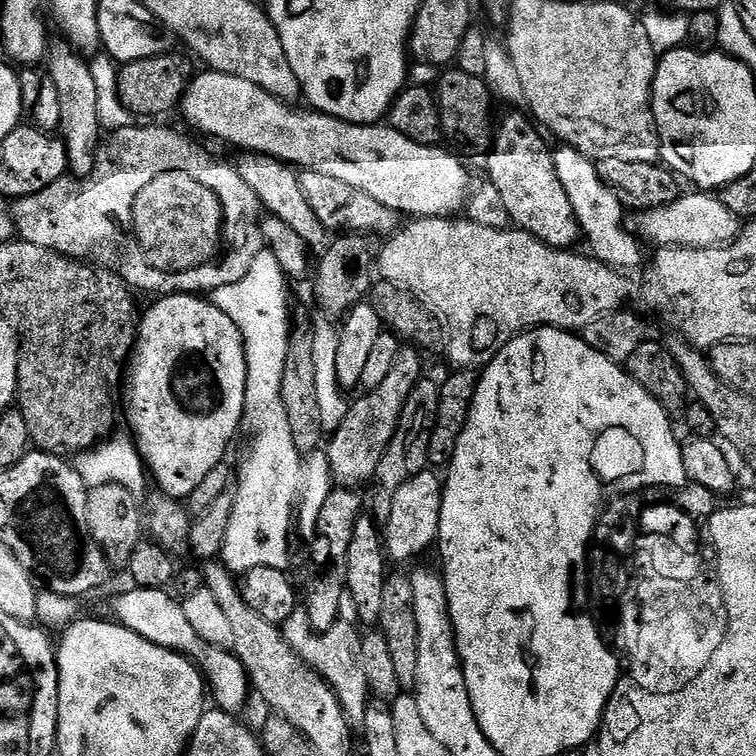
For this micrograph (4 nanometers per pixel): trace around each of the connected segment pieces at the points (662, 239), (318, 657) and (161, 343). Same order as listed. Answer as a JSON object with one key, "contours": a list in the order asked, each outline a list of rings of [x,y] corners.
{"contours":[[[[704,190],[693,191],[693,196],[681,194],[677,200],[670,202],[666,206],[651,208],[639,213],[635,218],[634,232],[641,241],[656,244],[657,249],[662,248],[722,248],[726,244],[732,243],[742,231],[742,221],[739,216],[733,214],[728,207],[722,203],[719,195],[709,194]]],[[[298,610],[283,624],[284,640],[300,655],[301,660],[328,681],[336,691],[338,702],[349,721],[363,721],[364,711],[370,706],[370,693],[367,686],[365,671],[362,668],[361,633],[356,633],[350,625],[338,622],[330,630],[318,633],[312,629],[308,621],[307,611]]],[[[164,294],[138,320],[136,347],[126,368],[128,424],[147,471],[168,498],[194,494],[210,470],[225,463],[224,455],[244,420],[244,399],[250,387],[246,341],[238,326],[211,299],[200,294]]]]}

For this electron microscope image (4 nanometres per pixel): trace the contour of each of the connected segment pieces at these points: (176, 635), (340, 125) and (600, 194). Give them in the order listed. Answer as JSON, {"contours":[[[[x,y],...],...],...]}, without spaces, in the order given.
{"contours":[[[[129,587],[129,592],[124,592],[112,604],[115,619],[123,628],[128,628],[134,634],[146,638],[146,642],[156,644],[159,648],[169,648],[171,652],[179,652],[189,657],[193,664],[200,669],[210,696],[216,699],[215,707],[222,712],[239,713],[239,708],[250,696],[250,681],[248,672],[236,653],[227,647],[219,648],[216,642],[202,639],[190,626],[190,618],[186,614],[183,603],[171,596],[171,591],[162,588]]],[[[204,70],[204,73],[193,75],[187,90],[184,92],[182,101],[182,109],[184,108],[184,116],[197,128],[200,132],[205,132],[208,136],[217,136],[220,140],[225,140],[228,144],[233,144],[236,150],[245,152],[261,152],[267,156],[273,156],[276,160],[283,160],[289,166],[295,166],[300,170],[317,172],[318,174],[326,174],[330,178],[338,178],[338,182],[346,182],[350,186],[355,186],[357,190],[366,190],[366,194],[370,194],[370,198],[374,198],[377,202],[382,202],[382,206],[390,206],[390,210],[399,212],[408,218],[423,218],[426,216],[447,216],[455,217],[456,212],[465,207],[470,199],[470,188],[468,192],[468,172],[464,169],[464,164],[459,155],[453,154],[451,151],[445,150],[440,146],[429,146],[427,144],[419,144],[410,138],[406,138],[402,134],[398,134],[398,130],[394,130],[390,126],[381,126],[375,124],[351,124],[345,120],[339,120],[333,116],[325,116],[324,113],[315,110],[307,110],[308,112],[299,112],[298,109],[292,108],[291,103],[280,100],[276,96],[271,96],[266,90],[262,90],[262,86],[254,86],[254,82],[246,82],[246,78],[238,78],[231,76],[225,72],[213,72]]],[[[557,147],[552,154],[558,178],[562,178],[562,187],[566,190],[566,198],[570,198],[570,206],[574,206],[576,221],[580,223],[583,239],[588,240],[587,251],[597,260],[611,266],[613,270],[636,268],[644,260],[641,241],[624,225],[626,209],[618,202],[618,198],[602,182],[591,156],[583,156],[576,148]]]]}

